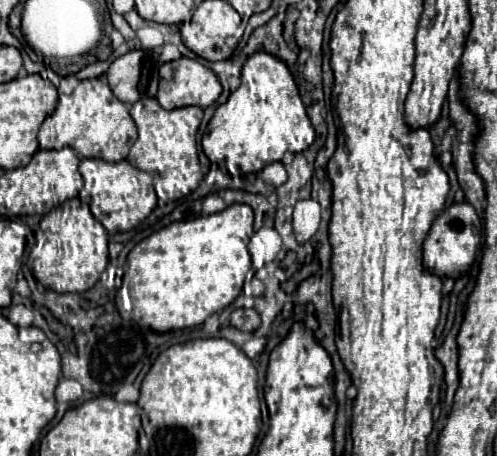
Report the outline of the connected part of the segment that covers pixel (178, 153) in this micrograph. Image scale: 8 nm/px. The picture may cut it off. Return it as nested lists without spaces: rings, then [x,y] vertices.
[[[143,98],[131,106],[131,116],[137,124],[139,138],[131,146],[127,162],[139,170],[154,174],[157,205],[163,206],[193,192],[203,180],[197,153],[197,132],[203,118],[203,110],[199,106],[163,110],[155,98]]]

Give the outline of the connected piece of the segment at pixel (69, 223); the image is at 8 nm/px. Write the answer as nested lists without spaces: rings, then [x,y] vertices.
[[[71,198],[45,214],[35,239],[36,247],[31,250],[27,265],[43,286],[55,292],[85,292],[95,286],[101,272],[107,268],[109,235],[79,198]]]

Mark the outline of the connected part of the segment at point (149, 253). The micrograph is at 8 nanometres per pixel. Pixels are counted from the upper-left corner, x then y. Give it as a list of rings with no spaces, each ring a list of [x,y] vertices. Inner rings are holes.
[[[231,204],[223,212],[207,218],[181,220],[165,226],[163,230],[141,240],[127,256],[123,267],[122,286],[115,297],[115,306],[125,322],[133,322],[140,328],[167,332],[187,326],[203,324],[211,314],[231,304],[241,288],[245,274],[251,268],[251,256],[247,244],[253,230],[254,213],[247,204]]]

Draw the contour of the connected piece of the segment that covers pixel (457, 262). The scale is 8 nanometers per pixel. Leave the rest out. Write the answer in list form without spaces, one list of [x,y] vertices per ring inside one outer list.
[[[455,202],[437,216],[429,236],[425,238],[423,244],[425,266],[431,272],[437,272],[439,276],[459,276],[473,264],[479,242],[481,242],[481,222],[475,208],[469,202]]]

